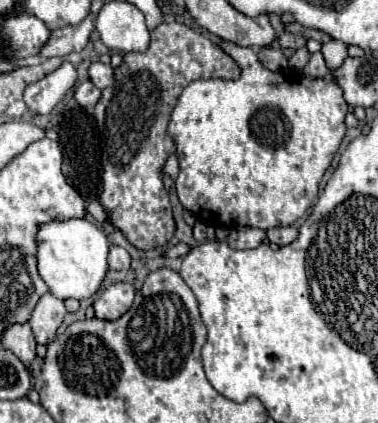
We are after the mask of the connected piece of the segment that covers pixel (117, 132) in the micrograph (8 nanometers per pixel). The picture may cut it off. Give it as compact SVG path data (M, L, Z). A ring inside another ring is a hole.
M161 23L151 31L151 47L145 53L125 55L123 63L115 69L115 83L101 91L101 99L93 111L103 141L103 193L99 195L99 201L107 211L107 221L119 229L133 247L151 251L155 247L167 245L167 241L175 235L175 219L169 195L163 187L163 165L165 159L175 153L175 145L171 137L167 137L167 123L181 91L197 79L237 79L239 75L239 65L201 33L179 23Z

